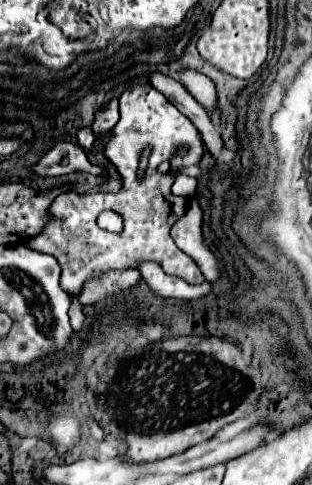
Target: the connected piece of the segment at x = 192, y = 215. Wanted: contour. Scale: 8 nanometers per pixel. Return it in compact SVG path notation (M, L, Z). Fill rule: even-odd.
M191 198L187 202L185 216L173 226L171 236L173 236L175 244L197 262L205 280L217 282L221 278L221 270L219 270L215 254L207 248L207 244L201 238L203 236L201 226L203 226L203 210L199 206L199 200Z

